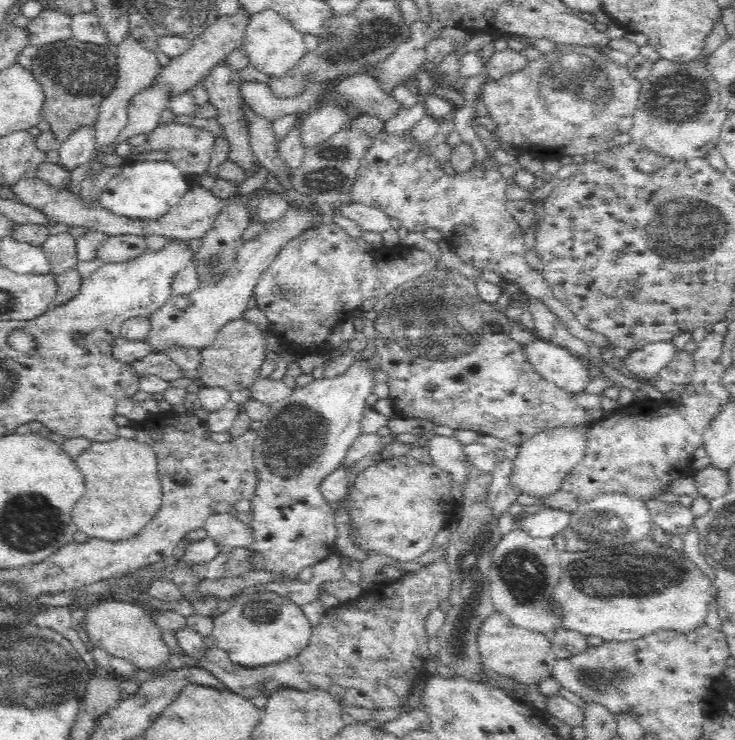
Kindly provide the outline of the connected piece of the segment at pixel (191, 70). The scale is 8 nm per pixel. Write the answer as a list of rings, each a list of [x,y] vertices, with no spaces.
[[[242,5],[233,14],[220,16],[214,24],[210,24],[208,28],[203,28],[201,33],[196,34],[196,38],[192,40],[192,47],[186,53],[171,59],[167,65],[163,66],[156,79],[159,82],[165,80],[172,94],[190,90],[197,81],[203,80],[211,69],[222,64],[228,54],[243,48],[251,16],[252,13]]]

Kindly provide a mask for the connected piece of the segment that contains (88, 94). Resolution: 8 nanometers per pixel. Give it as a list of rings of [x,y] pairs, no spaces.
[[[69,37],[37,48],[28,70],[42,89],[41,120],[50,124],[56,140],[62,143],[74,128],[97,121],[99,107],[115,84],[116,55],[111,50]]]

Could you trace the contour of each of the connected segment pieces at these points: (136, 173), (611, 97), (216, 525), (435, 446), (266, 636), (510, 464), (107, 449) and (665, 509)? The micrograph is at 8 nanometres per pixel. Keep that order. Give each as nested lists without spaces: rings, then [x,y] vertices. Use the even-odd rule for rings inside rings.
[[[167,158],[162,160],[126,161],[120,166],[99,196],[98,204],[120,217],[136,221],[157,221],[168,209],[181,201],[181,198],[198,182],[192,175],[182,172],[179,166]]]
[[[558,45],[537,60],[528,61],[524,68],[499,79],[489,79],[480,89],[481,103],[497,122],[495,136],[510,143],[520,154],[530,154],[541,161],[560,159],[566,155],[599,153],[606,148],[632,142],[634,114],[641,98],[643,81],[630,73],[596,46]]]
[[[233,512],[212,514],[203,527],[206,536],[217,545],[236,548],[250,542],[250,528],[238,520]]]
[[[434,435],[434,438],[428,440],[426,448],[430,451],[434,464],[452,476],[454,488],[451,494],[453,499],[461,504],[461,487],[467,476],[465,466],[463,466],[465,454],[462,444],[455,436]]]
[[[267,591],[249,596],[242,595],[236,598],[230,608],[218,614],[212,621],[213,629],[210,637],[213,638],[213,646],[225,650],[233,663],[248,668],[268,666],[298,656],[309,645],[312,635],[310,623],[300,606],[286,597],[282,598],[282,596],[278,596],[274,592]]]
[[[502,458],[497,460],[493,469],[493,482],[490,486],[490,503],[494,513],[500,516],[508,510],[511,503],[516,502],[518,492],[512,483],[515,460],[512,458]]]
[[[120,438],[93,442],[75,461],[86,476],[85,492],[74,504],[71,514],[78,531],[90,539],[125,541],[136,536],[154,519],[161,506],[162,492],[157,457],[148,444]]]
[[[662,500],[645,501],[649,514],[654,522],[666,533],[679,536],[687,532],[695,523],[695,516],[690,509],[677,503]]]

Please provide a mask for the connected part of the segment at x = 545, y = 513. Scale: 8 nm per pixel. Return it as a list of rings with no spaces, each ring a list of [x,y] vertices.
[[[542,507],[539,512],[523,519],[523,523],[514,528],[527,530],[532,536],[553,537],[570,526],[571,513],[566,510]]]

